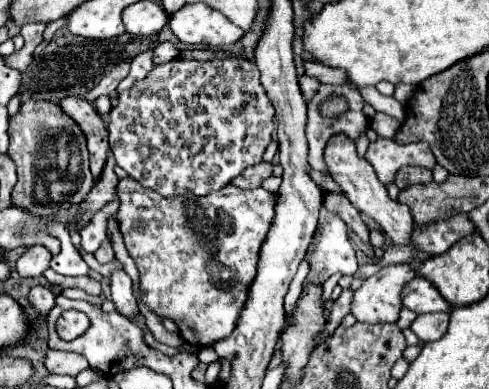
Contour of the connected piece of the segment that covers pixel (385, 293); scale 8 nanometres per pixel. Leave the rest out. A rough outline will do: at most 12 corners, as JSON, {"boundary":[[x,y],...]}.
{"boundary":[[388,265],[354,293],[362,323],[396,323],[410,265]]}

